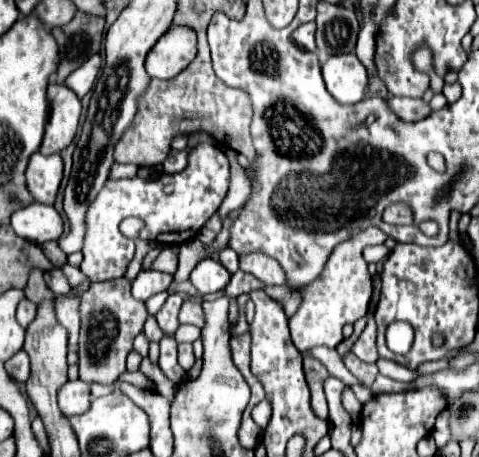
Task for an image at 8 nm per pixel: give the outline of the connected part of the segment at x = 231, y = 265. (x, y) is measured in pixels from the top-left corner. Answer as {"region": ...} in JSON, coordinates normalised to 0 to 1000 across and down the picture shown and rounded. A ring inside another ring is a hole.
{"region":[[[484,543],[463,547],[463,551],[455,556],[455,569],[463,573],[463,582],[468,582],[480,600],[489,600],[489,595],[497,591],[497,556],[493,556]]]}

